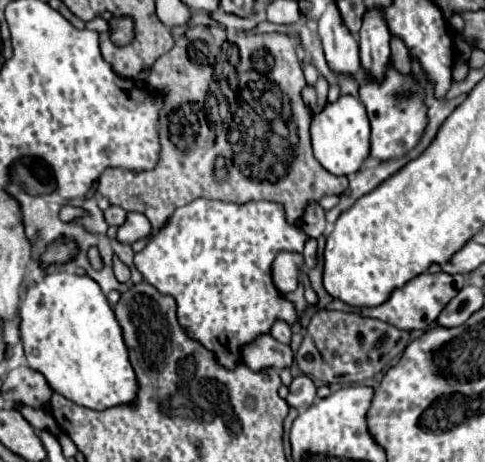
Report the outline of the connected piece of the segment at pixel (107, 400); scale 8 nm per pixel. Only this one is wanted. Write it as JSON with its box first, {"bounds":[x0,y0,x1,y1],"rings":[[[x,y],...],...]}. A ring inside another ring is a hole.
{"bounds":[21,271,137,411],"rings":[[[57,271],[57,273],[47,273],[41,281],[33,283],[27,293],[25,293],[25,299],[21,303],[21,341],[23,341],[23,347],[25,347],[25,357],[29,361],[29,367],[43,373],[47,383],[51,385],[51,389],[55,393],[61,393],[63,397],[71,399],[73,403],[77,405],[83,405],[83,407],[89,407],[89,409],[95,409],[95,411],[103,411],[103,409],[109,409],[109,407],[119,407],[119,405],[133,405],[137,403],[137,375],[129,363],[129,351],[123,343],[123,331],[121,331],[121,325],[117,323],[117,317],[113,315],[113,309],[109,307],[109,301],[107,297],[103,295],[99,283],[95,279],[91,279],[89,275],[73,275],[73,273],[65,273],[65,271]]]}

